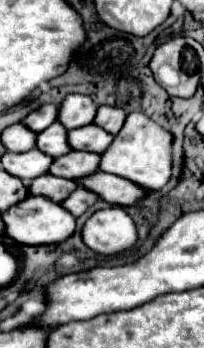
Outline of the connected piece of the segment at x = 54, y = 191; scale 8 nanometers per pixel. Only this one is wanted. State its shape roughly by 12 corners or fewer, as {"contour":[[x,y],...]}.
{"contour":[[50,173],[30,183],[30,195],[64,201],[76,189],[76,181]]}

